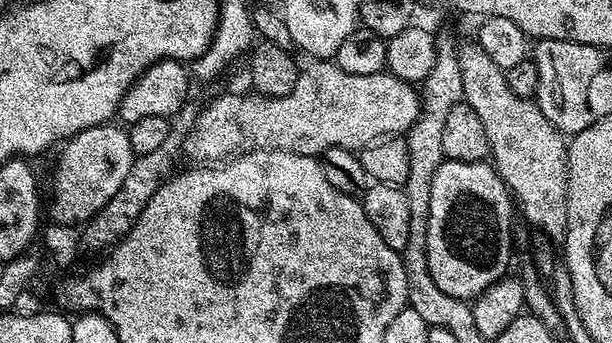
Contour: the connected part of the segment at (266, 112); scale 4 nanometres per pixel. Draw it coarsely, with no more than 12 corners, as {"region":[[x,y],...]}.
{"region":[[300,68],[283,97],[221,95],[183,144],[193,165],[247,151],[320,157],[401,135],[414,84]]}

